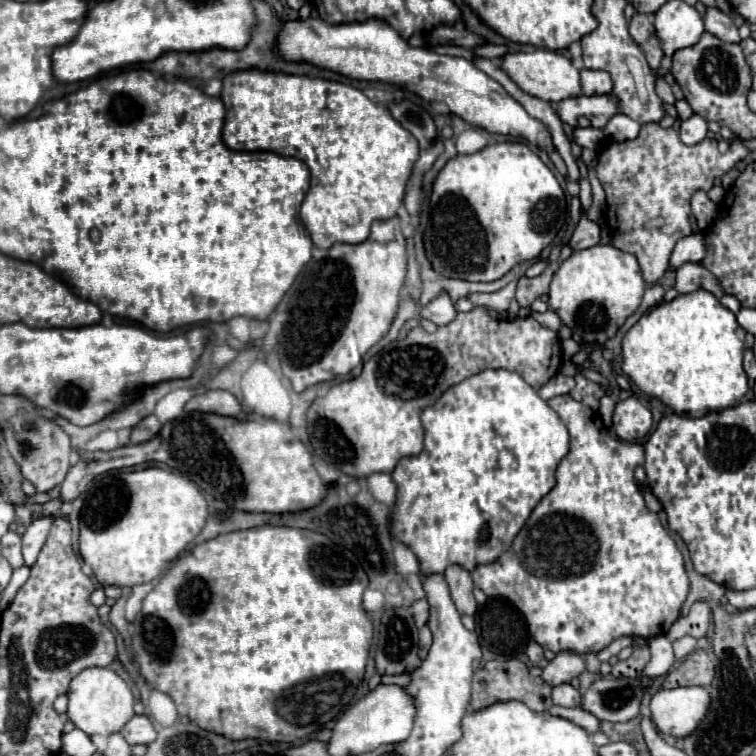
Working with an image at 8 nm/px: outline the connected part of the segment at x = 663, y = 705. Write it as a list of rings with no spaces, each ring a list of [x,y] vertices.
[[[702,686],[658,690],[650,702],[652,722],[662,734],[676,738],[696,732],[696,724],[708,716],[708,690]]]

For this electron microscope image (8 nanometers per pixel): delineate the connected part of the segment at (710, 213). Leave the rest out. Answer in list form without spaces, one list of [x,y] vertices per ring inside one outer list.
[[[700,190],[692,196],[692,214],[696,218],[698,230],[706,230],[710,226],[710,222],[716,216],[716,210],[718,210],[718,206],[706,196],[706,192]]]

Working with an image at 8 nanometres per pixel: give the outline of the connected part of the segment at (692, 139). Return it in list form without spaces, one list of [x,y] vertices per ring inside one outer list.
[[[692,114],[688,120],[684,120],[680,124],[680,140],[688,146],[704,140],[706,132],[708,132],[708,124],[700,114]]]

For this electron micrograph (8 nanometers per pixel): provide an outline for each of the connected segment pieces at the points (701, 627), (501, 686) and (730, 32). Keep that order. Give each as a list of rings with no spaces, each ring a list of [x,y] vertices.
[[[694,602],[692,610],[696,610],[696,640],[704,638],[710,626],[710,608],[706,602]]]
[[[488,660],[480,670],[474,672],[470,706],[474,710],[480,710],[480,708],[486,708],[496,702],[518,700],[518,702],[524,702],[534,712],[546,712],[552,706],[550,690],[552,688],[548,684],[544,684],[542,678],[530,676],[528,666],[522,660]]]
[[[706,8],[704,24],[706,24],[708,32],[712,32],[714,36],[718,36],[724,42],[740,42],[738,28],[734,26],[732,18],[726,12],[722,12],[720,8]]]

